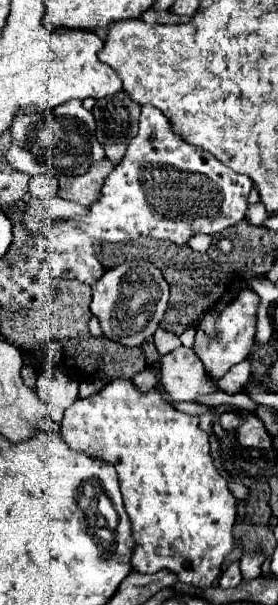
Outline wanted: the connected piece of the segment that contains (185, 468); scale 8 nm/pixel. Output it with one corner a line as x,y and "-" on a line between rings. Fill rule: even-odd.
114,380
98,394
76,400
64,412
60,426
62,440
70,450
84,452
90,458
108,462
116,468
122,482
124,508
132,522
134,570
142,574
170,570
184,584
200,588
212,586
220,576
220,566
226,554
234,548
232,526
236,522
236,498
214,468
208,450
208,434
200,430
198,418
174,410
172,404
160,396
158,388
142,394
130,380

